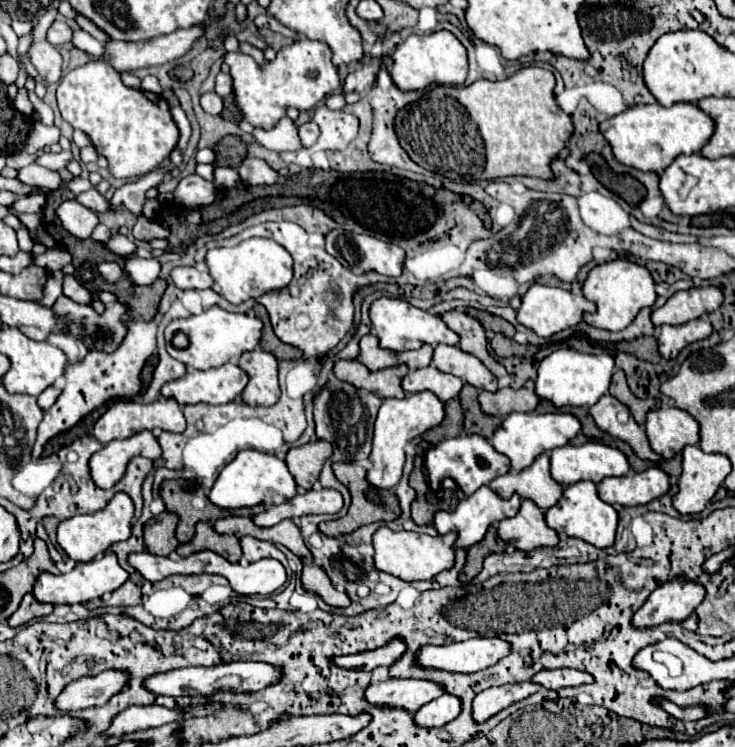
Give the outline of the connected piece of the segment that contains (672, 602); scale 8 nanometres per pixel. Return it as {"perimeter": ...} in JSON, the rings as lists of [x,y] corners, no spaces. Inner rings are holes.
{"perimeter":[[[673,579],[651,593],[643,607],[633,615],[635,629],[651,629],[663,623],[685,621],[703,601],[705,589],[685,579]]]}

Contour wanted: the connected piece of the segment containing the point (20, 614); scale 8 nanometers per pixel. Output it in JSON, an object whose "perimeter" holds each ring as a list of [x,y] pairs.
{"perimeter":[[[27,593],[19,605],[19,609],[9,617],[9,625],[11,627],[21,627],[27,621],[35,619],[35,617],[45,617],[53,611],[53,605],[49,603],[39,603],[31,593]]]}

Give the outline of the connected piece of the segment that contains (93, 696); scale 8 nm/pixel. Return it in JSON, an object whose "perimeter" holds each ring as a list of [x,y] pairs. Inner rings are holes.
{"perimeter":[[[117,669],[103,671],[95,677],[81,677],[63,689],[63,693],[57,697],[57,707],[63,711],[101,707],[113,695],[121,693],[129,679],[131,679],[129,671]]]}

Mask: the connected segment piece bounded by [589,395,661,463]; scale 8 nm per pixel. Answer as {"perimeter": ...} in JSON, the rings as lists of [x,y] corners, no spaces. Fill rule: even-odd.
{"perimeter":[[[603,395],[593,407],[589,407],[589,413],[599,429],[629,443],[637,457],[653,463],[661,461],[661,457],[649,447],[645,431],[635,423],[635,419],[631,417],[629,409],[623,403],[619,403],[611,395]]]}

